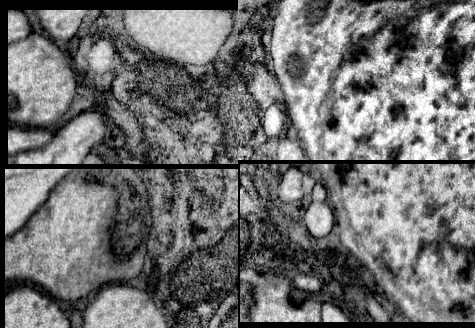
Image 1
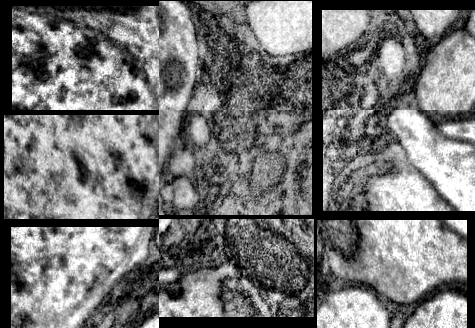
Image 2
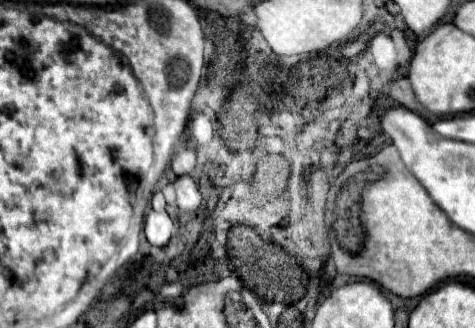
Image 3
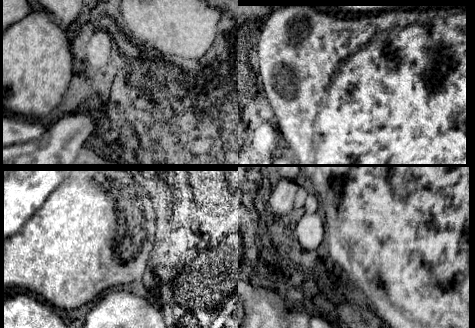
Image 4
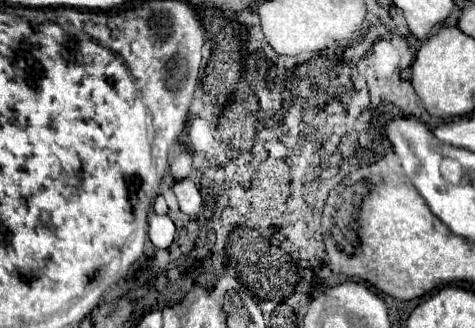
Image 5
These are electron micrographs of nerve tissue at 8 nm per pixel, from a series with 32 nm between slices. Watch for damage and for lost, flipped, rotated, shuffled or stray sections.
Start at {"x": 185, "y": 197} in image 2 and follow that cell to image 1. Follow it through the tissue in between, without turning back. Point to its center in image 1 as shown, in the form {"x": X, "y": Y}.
{"x": 290, "y": 190}

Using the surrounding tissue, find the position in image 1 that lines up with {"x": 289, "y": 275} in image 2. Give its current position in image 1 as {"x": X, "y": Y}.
{"x": 189, "y": 290}

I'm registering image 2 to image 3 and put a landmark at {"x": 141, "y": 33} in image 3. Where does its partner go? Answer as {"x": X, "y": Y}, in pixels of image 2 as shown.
{"x": 154, "y": 38}

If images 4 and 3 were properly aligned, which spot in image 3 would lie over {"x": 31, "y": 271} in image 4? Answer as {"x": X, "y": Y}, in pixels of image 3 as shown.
{"x": 443, "y": 261}

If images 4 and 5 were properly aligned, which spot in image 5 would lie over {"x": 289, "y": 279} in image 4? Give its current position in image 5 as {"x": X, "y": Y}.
{"x": 180, "y": 274}

